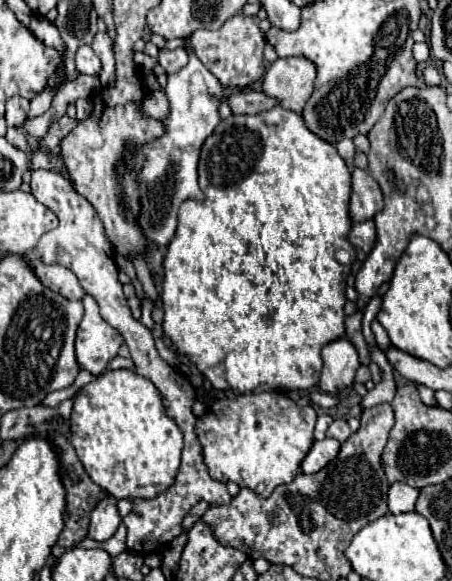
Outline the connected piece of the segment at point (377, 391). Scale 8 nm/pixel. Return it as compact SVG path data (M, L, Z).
M371 349L371 360L375 361L381 369L381 381L367 391L367 395L361 399L361 407L375 407L379 403L389 403L395 397L395 379L393 379L393 367L389 365L385 353L381 349Z

